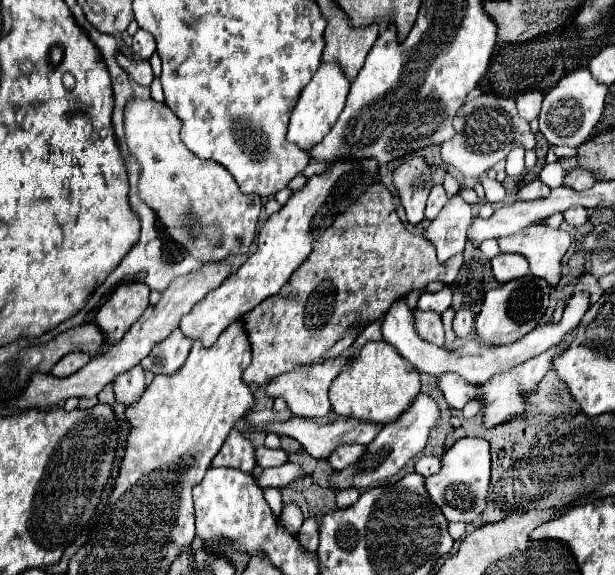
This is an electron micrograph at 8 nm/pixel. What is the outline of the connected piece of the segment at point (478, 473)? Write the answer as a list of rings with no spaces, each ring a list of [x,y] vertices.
[[[464,437],[448,453],[442,455],[442,471],[426,479],[426,489],[430,499],[442,509],[446,519],[474,523],[486,509],[490,471],[492,471],[490,443],[478,437]]]

